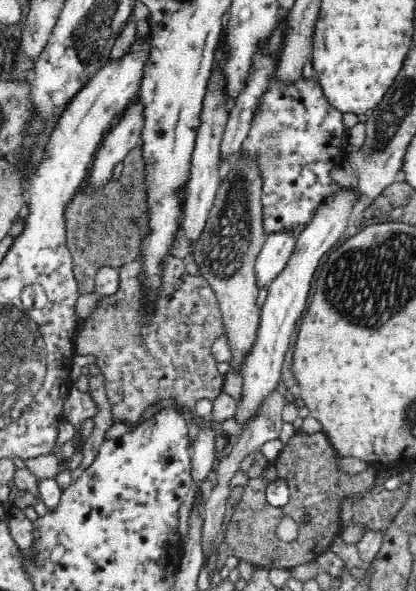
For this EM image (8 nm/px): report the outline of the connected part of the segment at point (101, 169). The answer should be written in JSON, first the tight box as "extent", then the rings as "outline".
{"extent":[83,97,144,187],"outline":[[[139,97],[139,101],[131,104],[119,123],[106,134],[83,187],[89,184],[101,187],[111,178],[115,166],[122,162],[132,148],[142,142],[140,136],[144,124],[144,102]]]}

